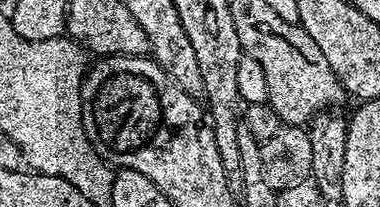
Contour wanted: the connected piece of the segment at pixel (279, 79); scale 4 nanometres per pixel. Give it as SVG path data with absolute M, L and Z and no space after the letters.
M270 47L254 55L263 66L268 77L269 105L286 125L306 125L315 115L332 103L344 99L342 84L339 83L328 65L328 57L320 49L299 51L292 47Z

